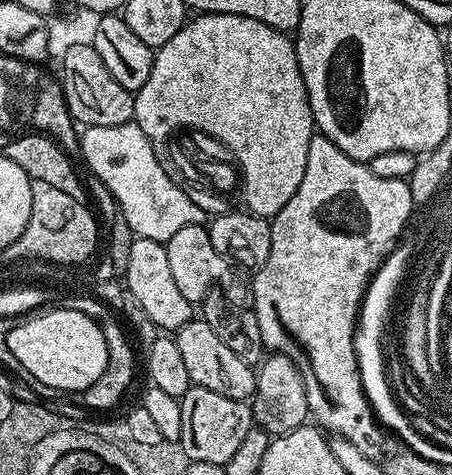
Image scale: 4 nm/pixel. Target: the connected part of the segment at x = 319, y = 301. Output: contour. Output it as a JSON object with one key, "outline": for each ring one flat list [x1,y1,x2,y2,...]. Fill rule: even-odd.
{"outline":[[314,135,310,151,306,151,306,171,298,191,271,218,270,255,266,263,255,270,252,281,252,301,258,327,267,334,270,329,268,313,276,313,280,325,304,348,308,366,303,366,306,403,311,420,321,430,348,439,362,451,373,455,376,433,372,430,374,414,363,391,359,363,355,353,355,335,360,316,361,301,369,282,380,265,397,246,409,226,412,215,411,187,408,181,378,179,363,161,350,159,329,137]]}

